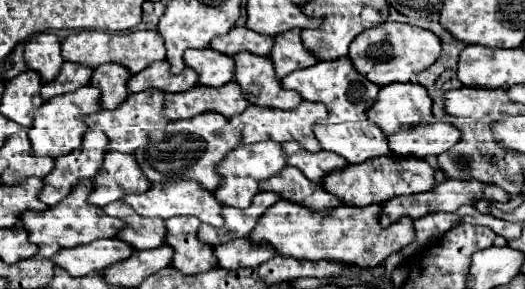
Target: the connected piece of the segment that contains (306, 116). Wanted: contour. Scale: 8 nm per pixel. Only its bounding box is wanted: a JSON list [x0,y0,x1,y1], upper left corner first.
[238,101,328,153]

